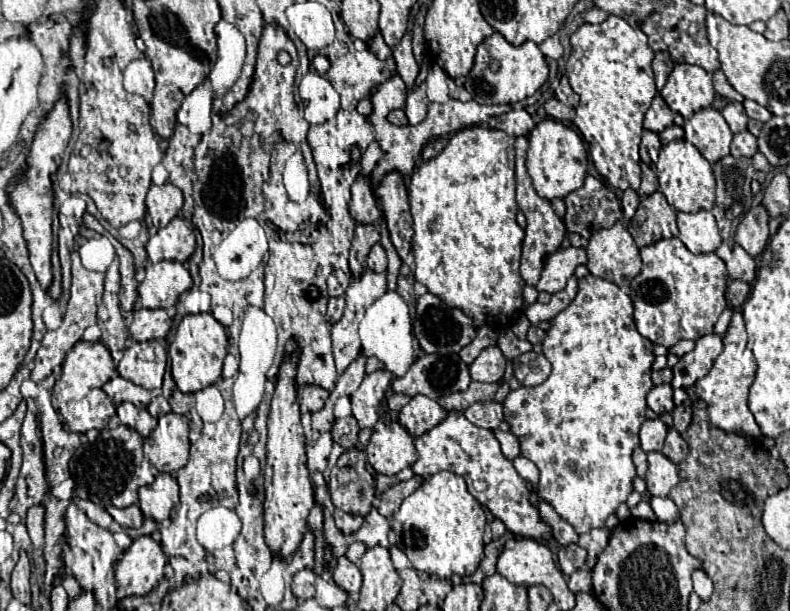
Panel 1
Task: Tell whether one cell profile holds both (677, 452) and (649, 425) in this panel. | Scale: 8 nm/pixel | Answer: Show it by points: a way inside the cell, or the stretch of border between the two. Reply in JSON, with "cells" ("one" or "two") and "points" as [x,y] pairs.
{"cells":"two","points":[[661,452],[669,428]]}

